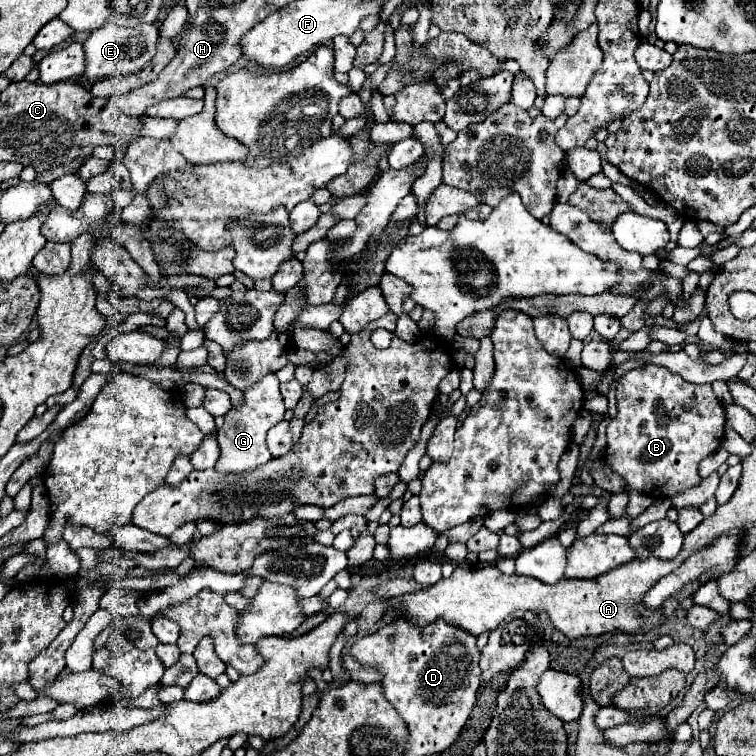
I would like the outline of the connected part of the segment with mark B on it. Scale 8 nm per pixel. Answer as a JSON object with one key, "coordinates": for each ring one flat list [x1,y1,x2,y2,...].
{"coordinates":[[643,365,627,371,615,381,617,415,607,427,605,463,613,473,621,475,629,491,639,491,649,497,675,497,701,483,699,463,717,451,725,433,725,409,715,397,711,385,695,385,681,375,659,365]]}

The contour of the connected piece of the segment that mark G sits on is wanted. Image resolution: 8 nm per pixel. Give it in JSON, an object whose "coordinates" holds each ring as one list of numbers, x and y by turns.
{"coordinates":[[275,373,265,375,255,387,251,387,249,391,243,393,245,403,239,411,231,409,225,415,225,423,223,427,217,431,217,441,221,447,221,455,219,461,215,465,215,469,219,473,247,473,253,471,261,465,265,465,271,459,271,453,265,445,265,435,267,431,277,425,279,421,283,421,285,415,285,405,281,399,281,391,279,391,279,379]]}

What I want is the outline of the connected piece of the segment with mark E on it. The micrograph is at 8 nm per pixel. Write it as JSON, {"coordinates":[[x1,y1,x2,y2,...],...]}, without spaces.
{"coordinates":[[109,23,109,25,93,31,89,35,89,39,83,43,83,49,85,49,85,71,83,71,83,75,87,79,105,79,105,77,113,77,113,75,137,73,155,55,157,41,159,41,159,31,155,25,143,23,137,27,125,29,125,27]]}

